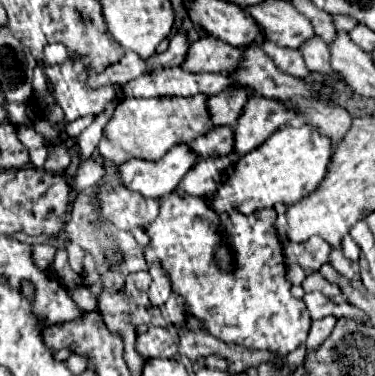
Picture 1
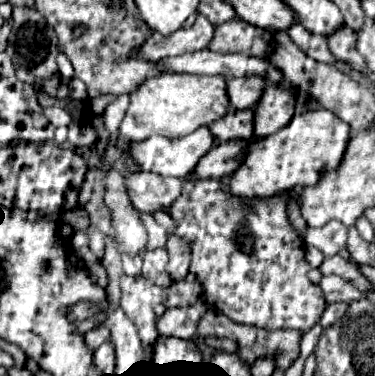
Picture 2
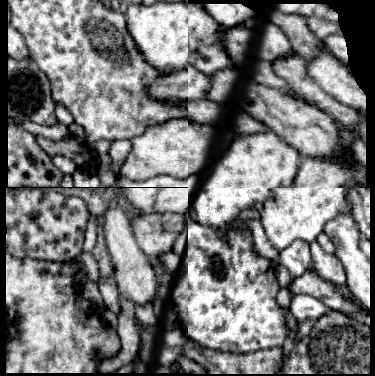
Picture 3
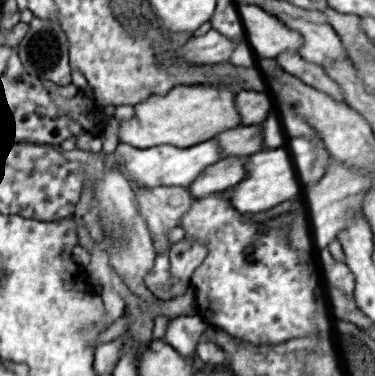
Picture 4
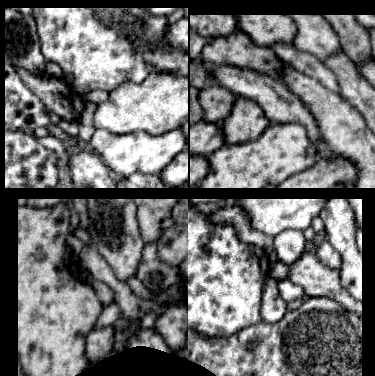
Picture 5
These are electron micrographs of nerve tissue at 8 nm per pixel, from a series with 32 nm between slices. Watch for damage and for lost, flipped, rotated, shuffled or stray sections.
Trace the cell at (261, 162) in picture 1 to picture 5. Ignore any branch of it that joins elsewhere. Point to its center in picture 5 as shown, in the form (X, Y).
(238, 172)

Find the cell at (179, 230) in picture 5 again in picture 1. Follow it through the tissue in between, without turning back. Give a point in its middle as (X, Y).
(161, 286)

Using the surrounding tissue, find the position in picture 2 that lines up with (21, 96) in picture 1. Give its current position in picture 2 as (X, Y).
(43, 72)

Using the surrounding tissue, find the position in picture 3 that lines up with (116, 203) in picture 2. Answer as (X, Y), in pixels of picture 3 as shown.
(120, 244)

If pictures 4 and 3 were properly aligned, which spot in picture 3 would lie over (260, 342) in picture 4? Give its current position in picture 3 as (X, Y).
(231, 353)

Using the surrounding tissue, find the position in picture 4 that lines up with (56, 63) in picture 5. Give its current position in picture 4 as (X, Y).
(83, 75)

